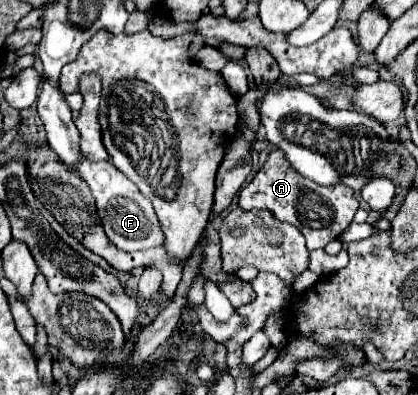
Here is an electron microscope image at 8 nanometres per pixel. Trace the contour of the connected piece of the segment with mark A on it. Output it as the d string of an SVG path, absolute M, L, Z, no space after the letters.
M275 149L267 155L265 165L259 169L259 173L253 177L253 181L239 191L237 201L241 211L253 211L253 209L267 209L273 213L275 219L295 225L303 237L307 239L307 249L323 249L329 241L337 239L337 235L353 221L359 201L355 197L355 191L347 185L319 185L303 175L299 175L287 161L285 153L281 149Z

